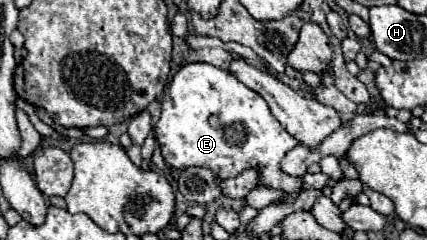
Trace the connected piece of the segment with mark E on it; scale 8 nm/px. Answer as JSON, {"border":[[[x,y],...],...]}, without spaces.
{"border":[[[190,62],[184,64],[172,78],[166,96],[162,98],[162,116],[154,126],[156,141],[162,148],[164,160],[174,168],[190,168],[190,166],[208,166],[222,180],[238,176],[244,168],[260,170],[260,186],[282,188],[288,192],[284,202],[292,202],[300,192],[300,178],[292,178],[280,170],[282,156],[298,146],[298,140],[292,138],[280,122],[272,116],[266,100],[256,96],[248,86],[244,86],[236,76],[224,72],[206,62]]]}

